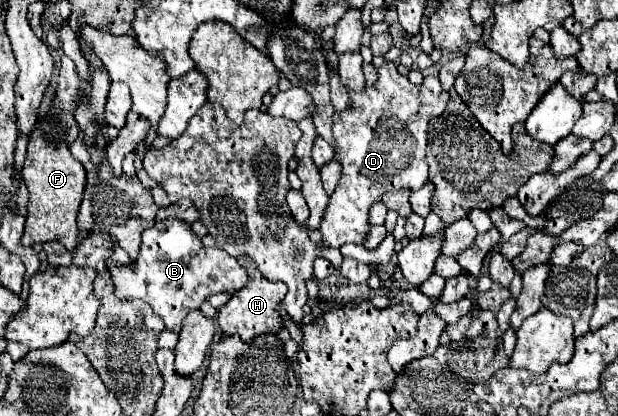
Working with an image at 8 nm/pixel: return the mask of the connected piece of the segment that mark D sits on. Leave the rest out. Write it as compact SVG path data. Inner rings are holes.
M384 62L378 68L378 82L366 84L366 90L362 94L350 94L352 108L350 112L338 112L334 114L334 138L338 146L338 160L342 164L342 176L340 182L330 196L330 204L324 212L320 232L326 246L340 248L346 242L354 242L364 246L370 234L370 222L368 214L372 204L382 200L382 194L390 190L418 190L428 180L428 164L426 164L426 130L428 122L434 116L440 116L448 102L448 92L442 90L440 80L436 76L426 76L420 86L412 84L406 76L402 76L392 62Z

